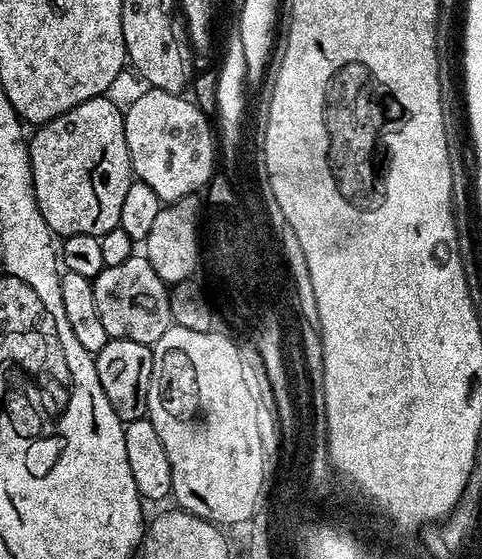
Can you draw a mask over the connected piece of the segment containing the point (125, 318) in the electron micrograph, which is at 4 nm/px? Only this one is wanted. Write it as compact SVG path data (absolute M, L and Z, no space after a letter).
M135 254L127 262L119 262L119 266L105 268L92 281L95 310L99 310L103 330L110 338L152 346L173 324L169 288L144 255Z

